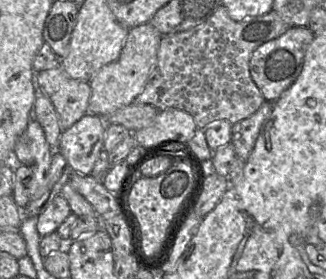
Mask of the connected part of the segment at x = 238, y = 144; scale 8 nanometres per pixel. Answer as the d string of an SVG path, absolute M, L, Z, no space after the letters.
M265 102L250 117L232 125L231 143L236 156L246 161L255 145L264 121L273 110L273 103Z

